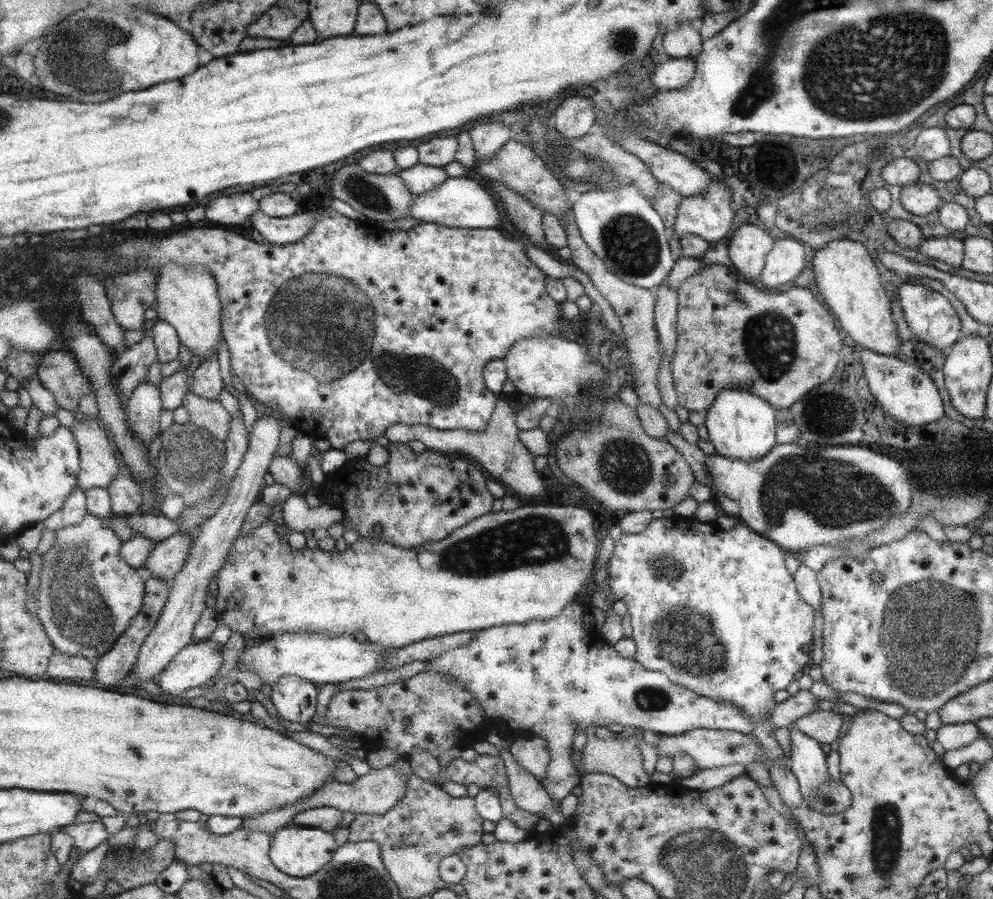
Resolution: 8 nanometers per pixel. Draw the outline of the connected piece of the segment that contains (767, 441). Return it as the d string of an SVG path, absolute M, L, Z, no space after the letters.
M724 388L713 397L713 402L705 412L704 426L708 441L714 446L714 454L742 461L754 461L768 454L775 447L775 412L773 406L761 397L738 388Z

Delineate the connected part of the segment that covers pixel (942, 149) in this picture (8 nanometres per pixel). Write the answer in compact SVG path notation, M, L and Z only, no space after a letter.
M941 127L921 128L914 140L914 151L917 158L931 162L950 154L950 144Z

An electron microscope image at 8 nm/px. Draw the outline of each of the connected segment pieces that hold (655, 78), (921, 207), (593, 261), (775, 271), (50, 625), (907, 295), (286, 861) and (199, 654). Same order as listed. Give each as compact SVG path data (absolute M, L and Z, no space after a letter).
M668 57L654 68L651 82L655 88L671 91L684 87L691 82L696 72L696 61L693 58Z
M915 182L899 188L898 203L913 216L923 217L937 210L941 195L940 189Z
M571 210L565 212L562 228L564 229L564 234L567 236L566 247L570 250L571 260L569 263L588 276L593 286L607 300L619 319L625 336L625 347L627 348L627 357L629 358L628 362L631 366L631 372L635 376L635 384L632 390L636 394L637 399L657 409L658 404L661 402L655 375L660 356L658 356L659 348L656 331L653 329L653 289L645 289L634 284L623 282L615 274L608 272L596 253L591 252L589 247L584 244L584 240L580 236Z
M775 240L773 248L766 254L759 280L765 286L779 286L791 282L804 268L805 252L795 240Z
M87 513L79 524L56 529L54 536L52 547L42 555L42 569L38 578L44 582L42 586L45 591L38 596L38 617L57 651L96 661L112 650L129 623L140 614L144 606L146 575L122 557L124 542L115 530L104 523L104 519L94 514Z
M901 284L898 287L899 306L904 314L906 327L919 343L929 344L929 346L941 351L947 352L963 338L964 334L959 332L959 320L951 304L943 298L940 293L923 286L913 286L913 284Z
M301 826L285 827L272 834L271 860L275 866L292 877L308 877L316 875L332 862L336 855L337 842L333 833L319 828L301 828Z
M204 639L187 645L169 663L157 686L165 696L177 696L191 688L203 687L219 676L223 668L223 644Z

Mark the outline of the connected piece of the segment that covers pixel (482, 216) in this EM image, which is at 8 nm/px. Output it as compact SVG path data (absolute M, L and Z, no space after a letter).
M445 177L439 185L425 192L424 195L416 196L413 200L413 212L411 217L422 223L434 223L450 228L491 228L497 229L502 224L503 213L497 210L495 197L488 194L483 184L467 179L466 177Z

